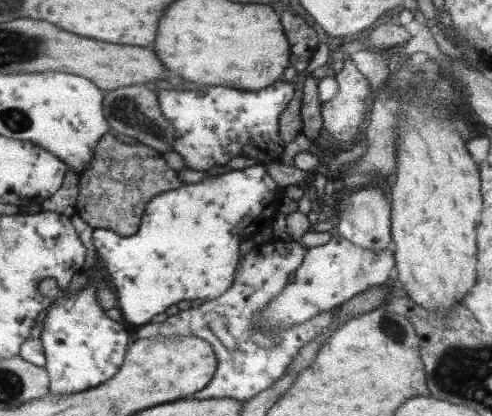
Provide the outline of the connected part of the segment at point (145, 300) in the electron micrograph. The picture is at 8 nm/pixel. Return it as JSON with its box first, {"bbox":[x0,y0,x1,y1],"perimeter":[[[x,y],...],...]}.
{"bbox":[92,164,282,326],"perimeter":[[[257,164],[214,177],[212,182],[206,178],[154,196],[146,206],[138,232],[130,237],[122,237],[105,227],[94,229],[92,242],[109,274],[109,284],[118,296],[123,318],[130,324],[142,326],[182,300],[202,303],[222,296],[232,286],[239,263],[240,242],[271,225],[282,197],[282,187],[270,177],[265,165]]]}

